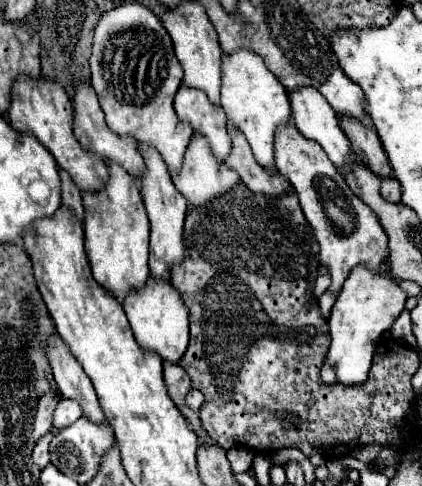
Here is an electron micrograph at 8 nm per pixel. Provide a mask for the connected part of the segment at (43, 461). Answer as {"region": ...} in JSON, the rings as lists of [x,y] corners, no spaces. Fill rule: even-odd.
{"region":[[[52,427],[52,429],[48,431],[48,435],[44,435],[44,439],[42,439],[40,443],[36,443],[36,447],[34,447],[34,451],[32,451],[32,459],[34,459],[34,463],[36,463],[40,469],[50,463],[50,451],[48,451],[48,447],[50,447],[52,435],[54,435],[56,431],[58,431],[58,429]]]}

